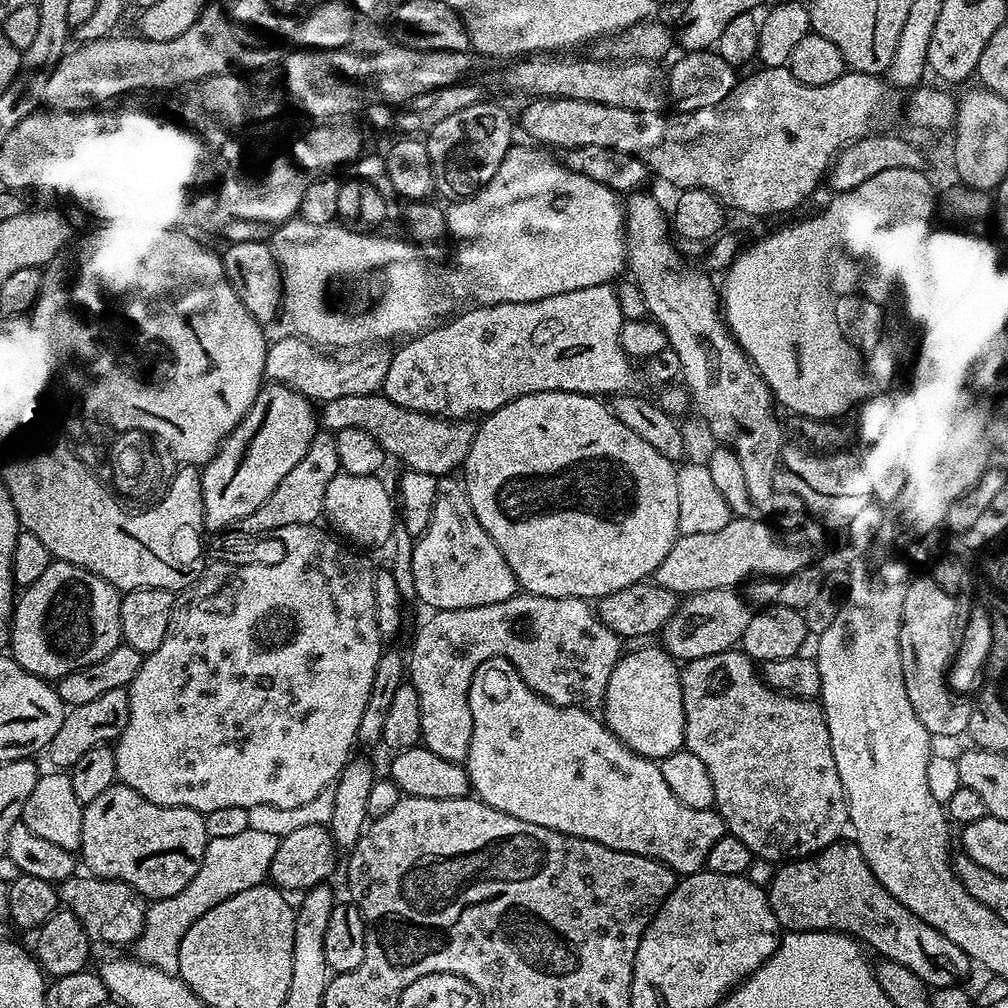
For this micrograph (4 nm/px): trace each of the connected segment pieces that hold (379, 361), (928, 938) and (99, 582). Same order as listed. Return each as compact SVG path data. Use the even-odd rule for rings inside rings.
M285 336L274 340L268 348L264 363L265 377L273 384L284 384L307 400L323 402L334 398L346 398L346 394L376 394L384 387L386 370L392 361L392 352L384 346L368 346L361 356L356 356L347 364L335 360L335 355L317 350L315 345L299 336Z
M837 842L814 856L805 856L803 860L790 860L781 863L775 869L772 883L766 891L768 901L774 910L774 918L780 923L781 929L788 932L842 932L855 938L861 945L873 948L877 957L898 962L898 966L906 966L910 974L914 974L929 989L955 988L968 976L968 971L974 968L968 955L965 954L946 934L934 930L930 922L922 922L918 914L906 910L902 902L890 894L878 882L876 875L870 870L866 858L862 858L862 850L854 842Z
M53 559L38 582L15 597L10 629L10 655L30 674L55 682L110 654L122 643L121 593L110 582L85 568Z

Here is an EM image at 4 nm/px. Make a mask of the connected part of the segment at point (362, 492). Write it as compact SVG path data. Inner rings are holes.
M340 471L334 478L330 478L330 486L326 486L324 503L326 520L333 524L331 527L345 541L353 540L353 542L348 541L353 545L365 544L369 550L387 543L391 531L398 523L398 508L394 503L393 493L392 496L388 493L387 486L380 479L379 475L355 476Z

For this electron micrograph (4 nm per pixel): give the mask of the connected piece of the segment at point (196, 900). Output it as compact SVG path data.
M245 827L244 832L232 832L229 836L213 835L206 846L206 858L194 878L178 894L162 898L147 905L144 913L144 929L134 945L135 955L146 964L153 964L164 972L175 973L178 969L178 950L186 930L206 910L250 890L268 880L270 862L274 862L274 850L278 850L280 837Z

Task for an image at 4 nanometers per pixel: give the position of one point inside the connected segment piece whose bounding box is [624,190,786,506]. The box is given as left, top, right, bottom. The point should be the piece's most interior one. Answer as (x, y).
(722, 384)

